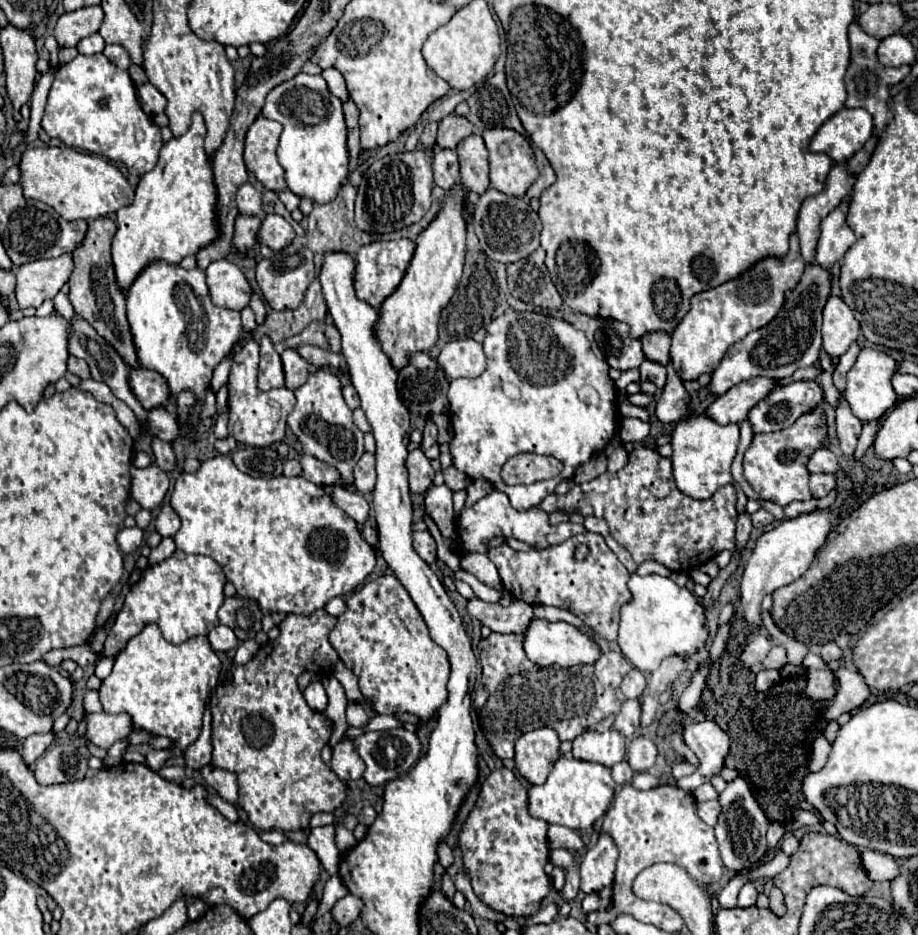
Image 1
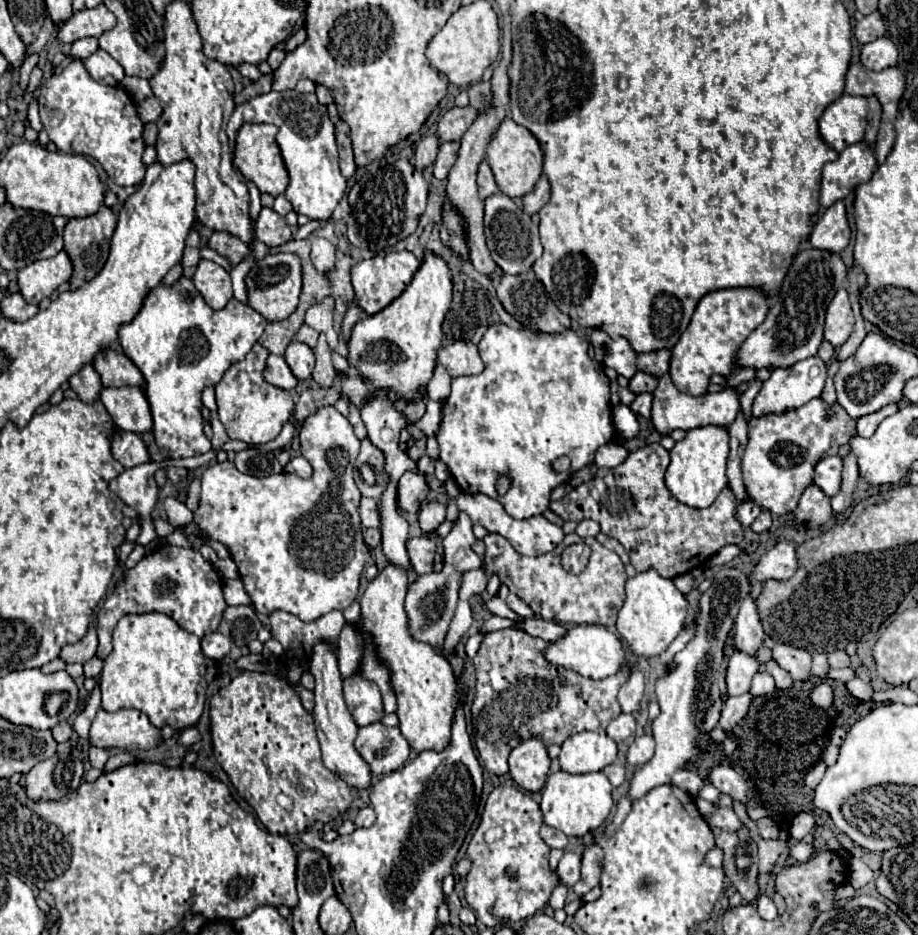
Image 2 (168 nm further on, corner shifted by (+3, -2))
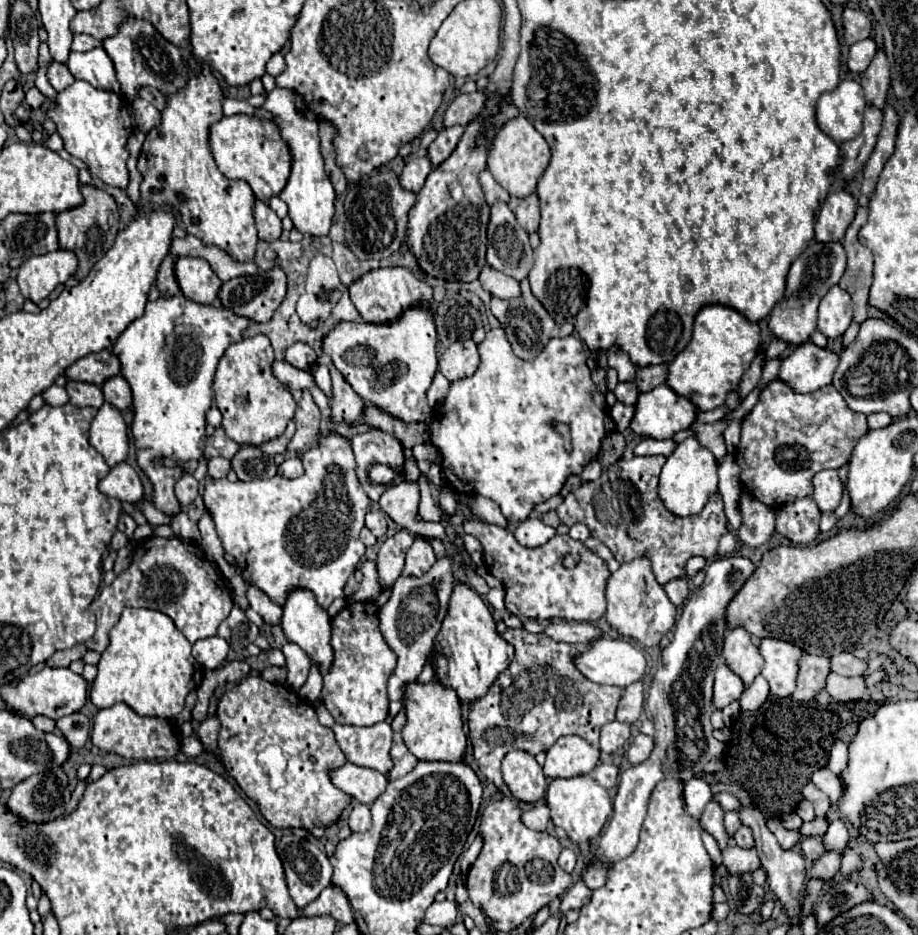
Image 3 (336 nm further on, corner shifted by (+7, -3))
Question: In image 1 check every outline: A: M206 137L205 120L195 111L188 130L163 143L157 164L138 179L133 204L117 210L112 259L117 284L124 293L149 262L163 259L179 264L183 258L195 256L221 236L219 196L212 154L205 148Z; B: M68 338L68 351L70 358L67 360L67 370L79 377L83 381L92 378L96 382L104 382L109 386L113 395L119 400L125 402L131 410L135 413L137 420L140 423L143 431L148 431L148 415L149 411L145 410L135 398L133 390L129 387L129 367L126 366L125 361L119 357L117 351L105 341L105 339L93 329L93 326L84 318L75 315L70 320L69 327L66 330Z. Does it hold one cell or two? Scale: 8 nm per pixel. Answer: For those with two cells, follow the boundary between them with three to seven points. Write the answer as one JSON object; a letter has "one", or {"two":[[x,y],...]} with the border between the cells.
{"A":"one","B":{"two":[[70,356],[75,355],[81,358],[88,365],[90,376]]}}

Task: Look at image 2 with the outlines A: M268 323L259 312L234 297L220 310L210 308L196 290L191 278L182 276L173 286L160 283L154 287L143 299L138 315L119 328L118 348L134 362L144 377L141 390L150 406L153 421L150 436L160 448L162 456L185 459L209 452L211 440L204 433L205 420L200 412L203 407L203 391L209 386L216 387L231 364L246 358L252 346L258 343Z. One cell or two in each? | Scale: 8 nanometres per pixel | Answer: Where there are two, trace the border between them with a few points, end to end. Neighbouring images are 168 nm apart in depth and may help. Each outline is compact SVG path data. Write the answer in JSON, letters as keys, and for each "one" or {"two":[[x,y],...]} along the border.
{"A":"one"}

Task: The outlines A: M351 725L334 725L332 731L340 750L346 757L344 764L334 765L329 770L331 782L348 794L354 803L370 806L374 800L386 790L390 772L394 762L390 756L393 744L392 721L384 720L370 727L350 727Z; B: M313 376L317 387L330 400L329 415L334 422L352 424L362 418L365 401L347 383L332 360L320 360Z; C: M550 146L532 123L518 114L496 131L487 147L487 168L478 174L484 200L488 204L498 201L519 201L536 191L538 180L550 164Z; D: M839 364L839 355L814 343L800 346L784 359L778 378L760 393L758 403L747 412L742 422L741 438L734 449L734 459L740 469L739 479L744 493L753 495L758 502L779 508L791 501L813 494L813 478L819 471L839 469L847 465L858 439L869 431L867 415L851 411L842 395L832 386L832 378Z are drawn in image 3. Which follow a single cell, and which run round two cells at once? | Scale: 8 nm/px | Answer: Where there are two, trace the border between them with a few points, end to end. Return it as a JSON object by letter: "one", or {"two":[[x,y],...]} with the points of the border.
{"A":{"two":[[347,760],[360,766],[374,768],[386,775]]},"B":{"two":[[326,361],[332,389],[330,398]]},"C":{"two":[[487,168],[491,176],[512,199]]},"D":{"two":[[777,380],[783,381],[795,393],[801,394],[812,392],[825,384],[831,384]]}}

